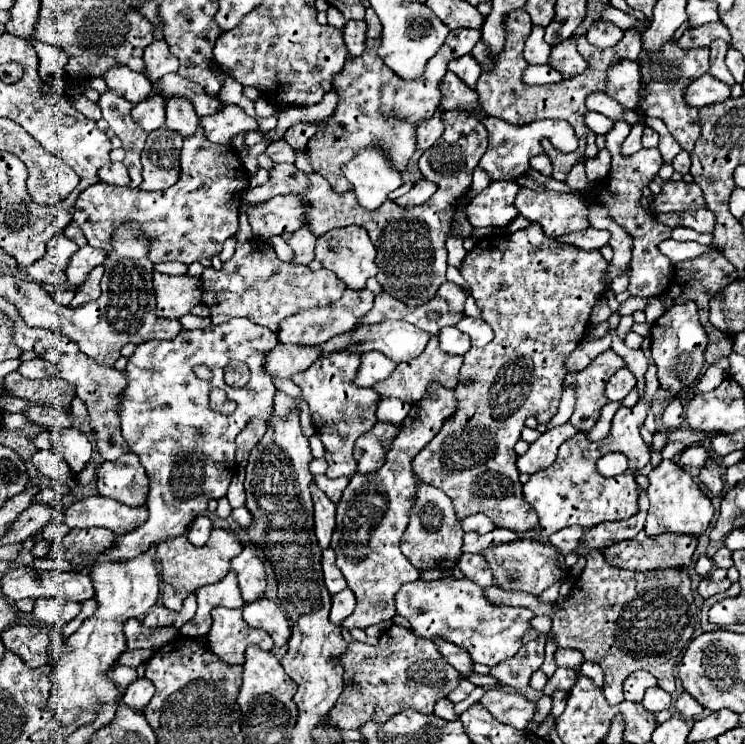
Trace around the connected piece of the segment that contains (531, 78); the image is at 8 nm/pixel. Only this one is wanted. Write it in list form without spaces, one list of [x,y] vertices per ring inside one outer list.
[[[529,66],[525,70],[523,82],[537,86],[537,84],[551,84],[551,82],[559,82],[559,74],[555,74],[555,70],[551,70],[551,66]]]

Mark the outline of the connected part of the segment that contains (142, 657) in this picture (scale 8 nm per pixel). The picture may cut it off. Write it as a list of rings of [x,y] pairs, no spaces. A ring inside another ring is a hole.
[[[137,649],[132,651],[126,651],[123,654],[121,654],[119,660],[117,660],[117,664],[115,664],[115,667],[138,667],[142,662],[148,661],[154,653],[154,649]]]

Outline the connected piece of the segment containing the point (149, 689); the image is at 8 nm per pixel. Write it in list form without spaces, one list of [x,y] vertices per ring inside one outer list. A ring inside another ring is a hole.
[[[137,678],[125,692],[123,696],[123,704],[127,704],[131,710],[143,714],[145,706],[149,704],[151,696],[153,696],[155,686],[151,686],[151,682],[147,682],[147,678]]]

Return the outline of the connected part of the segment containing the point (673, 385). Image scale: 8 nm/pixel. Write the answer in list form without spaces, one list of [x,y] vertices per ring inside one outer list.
[[[693,302],[687,304],[679,304],[673,306],[671,310],[667,310],[651,328],[651,354],[653,354],[653,362],[657,364],[659,372],[659,386],[667,392],[671,392],[673,396],[691,388],[703,372],[703,354],[705,354],[705,346],[707,346],[707,334],[699,322],[699,314],[697,314],[697,306]]]

